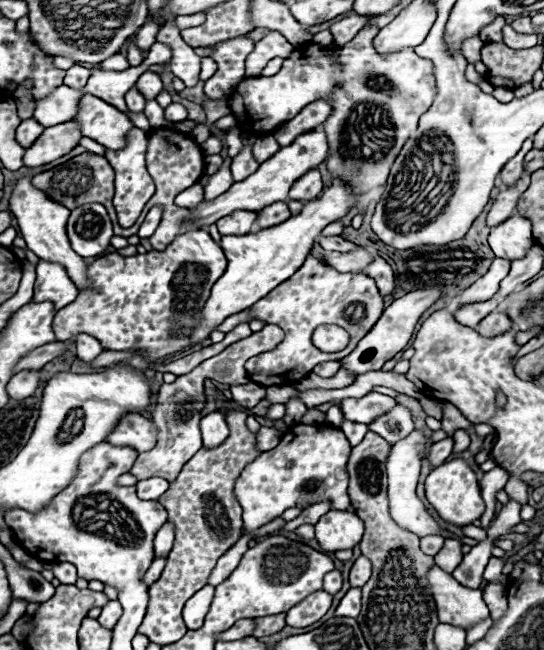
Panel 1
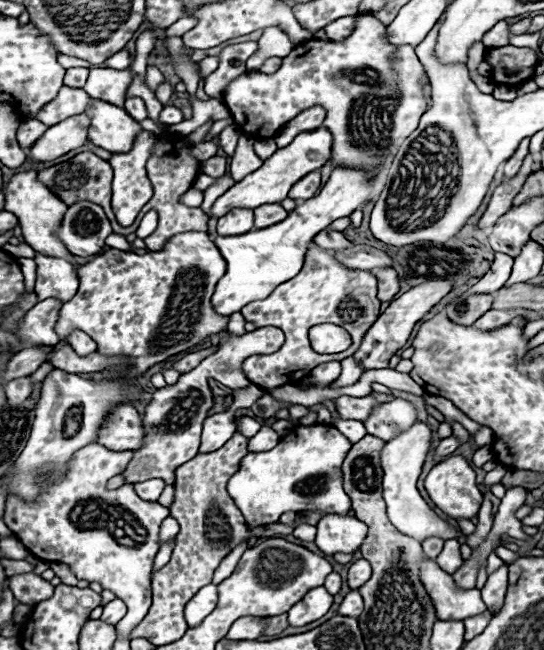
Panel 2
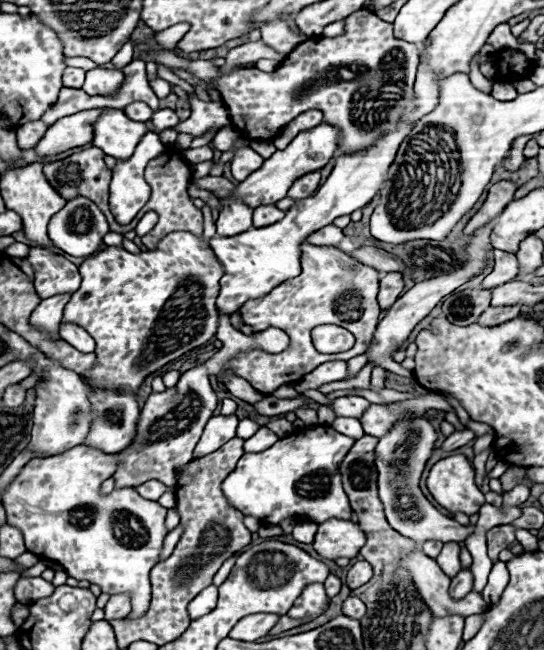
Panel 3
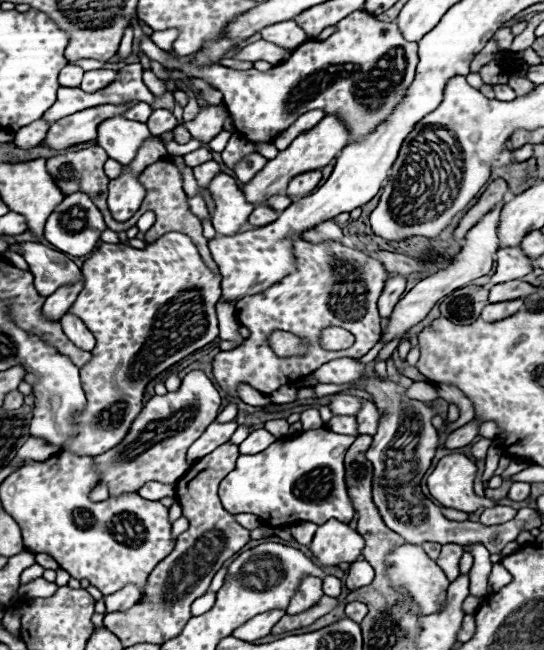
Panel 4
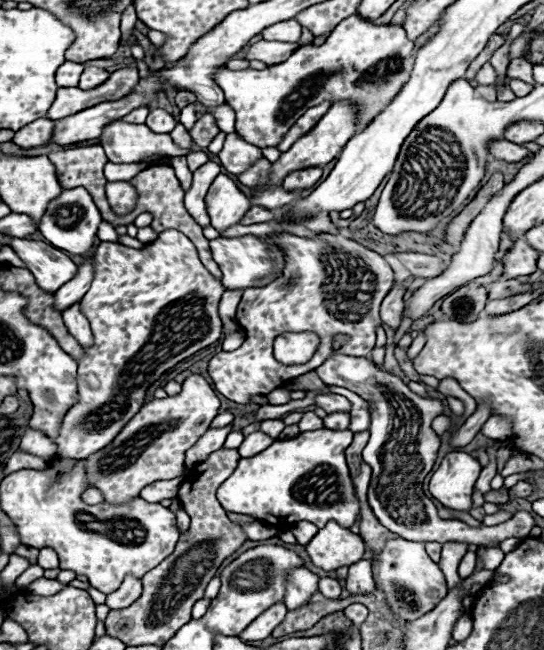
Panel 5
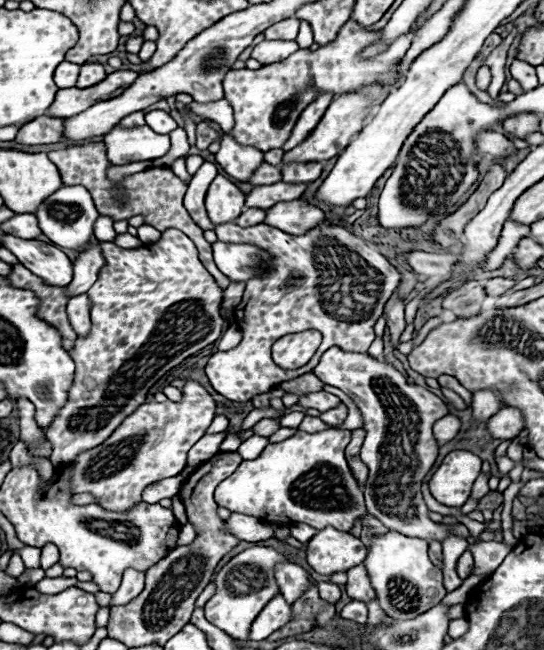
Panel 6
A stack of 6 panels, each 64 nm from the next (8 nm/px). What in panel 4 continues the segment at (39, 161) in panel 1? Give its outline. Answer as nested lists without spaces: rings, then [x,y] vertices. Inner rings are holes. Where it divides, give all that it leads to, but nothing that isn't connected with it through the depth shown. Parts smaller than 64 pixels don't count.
[[[128,102],[128,104],[102,104],[102,106],[94,106],[94,108],[80,110],[76,114],[66,116],[66,118],[60,118],[60,120],[56,120],[50,126],[48,136],[42,142],[42,146],[54,148],[54,150],[62,150],[62,148],[70,148],[74,144],[90,142],[90,140],[96,138],[98,126],[106,118],[124,114],[134,104],[138,104],[138,102]]]

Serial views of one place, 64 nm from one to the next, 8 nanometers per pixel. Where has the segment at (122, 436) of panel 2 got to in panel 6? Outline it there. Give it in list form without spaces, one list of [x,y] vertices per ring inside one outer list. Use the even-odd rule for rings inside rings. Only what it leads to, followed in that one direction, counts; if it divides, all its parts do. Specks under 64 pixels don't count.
[[[164,230],[158,242],[142,248],[126,250],[112,242],[102,242],[100,246],[106,266],[100,270],[98,280],[88,292],[92,300],[92,328],[86,338],[76,338],[68,352],[76,364],[76,374],[68,390],[66,404],[62,410],[58,410],[58,416],[50,428],[46,428],[46,438],[52,442],[50,462],[54,466],[64,466],[80,452],[102,444],[122,424],[122,420],[144,402],[148,388],[158,378],[178,366],[184,358],[216,342],[226,326],[224,318],[220,316],[222,290],[198,260],[194,242],[190,242],[190,238],[180,230]]]

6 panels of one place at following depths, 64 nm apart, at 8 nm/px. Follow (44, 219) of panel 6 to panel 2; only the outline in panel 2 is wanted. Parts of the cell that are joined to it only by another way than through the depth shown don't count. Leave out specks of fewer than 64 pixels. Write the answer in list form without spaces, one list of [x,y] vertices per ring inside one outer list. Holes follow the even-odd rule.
[[[76,202],[68,206],[56,236],[74,256],[94,256],[104,248],[106,236],[112,234],[104,210],[92,202]]]

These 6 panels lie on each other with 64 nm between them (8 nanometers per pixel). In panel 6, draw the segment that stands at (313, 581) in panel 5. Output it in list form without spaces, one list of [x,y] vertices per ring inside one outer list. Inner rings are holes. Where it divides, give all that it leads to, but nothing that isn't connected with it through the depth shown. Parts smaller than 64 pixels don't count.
[[[280,562],[278,566],[274,566],[274,574],[276,574],[276,582],[280,586],[280,592],[284,594],[288,604],[298,600],[302,596],[302,592],[306,590],[306,586],[310,584],[308,572],[294,562]]]

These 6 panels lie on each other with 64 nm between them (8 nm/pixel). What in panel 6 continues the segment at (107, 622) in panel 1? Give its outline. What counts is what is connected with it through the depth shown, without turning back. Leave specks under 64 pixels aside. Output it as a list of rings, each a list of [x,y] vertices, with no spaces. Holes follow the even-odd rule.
[[[134,568],[126,570],[126,574],[122,576],[120,588],[112,594],[112,606],[124,606],[132,598],[136,598],[144,588],[144,576],[146,574],[140,570],[134,570]]]

